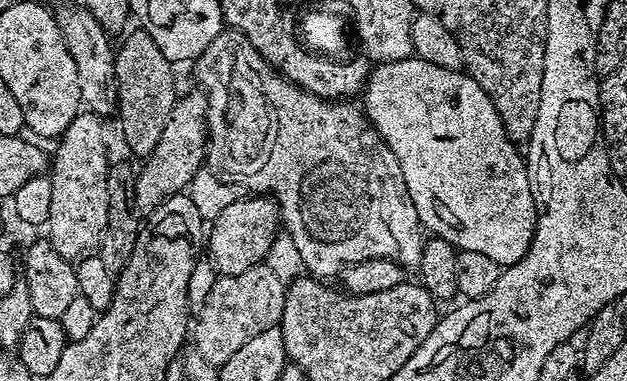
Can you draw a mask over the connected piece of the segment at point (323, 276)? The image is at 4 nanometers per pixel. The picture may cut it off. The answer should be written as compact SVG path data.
M229 28L223 29L221 34L216 36L216 40L212 40L212 44L208 44L208 48L196 60L196 67L198 66L198 82L203 86L206 100L206 161L205 165L214 172L214 174L221 176L223 179L229 180L231 183L242 187L243 191L253 192L258 196L269 196L273 201L277 202L280 211L280 222L284 227L285 233L292 236L292 244L296 244L296 248L300 251L300 260L302 261L305 273L313 276L319 280L330 280L330 277L341 275L346 267L354 262L363 262L364 260L372 260L373 258L390 258L393 262L397 262L403 268L417 268L420 264L420 252L422 251L422 244L424 241L424 230L418 221L418 213L416 212L416 204L412 204L412 196L408 196L408 184L404 184L404 172L400 172L400 160L396 160L396 156L392 152L392 148L388 148L388 144L376 132L376 128L370 125L370 119L366 116L366 111L361 105L353 106L353 101L350 100L331 100L329 98L321 98L312 92L308 92L304 88L300 88L295 82L290 82L285 76L278 73L269 62L266 62L264 56L256 50L256 48L248 41L239 30L232 30Z

